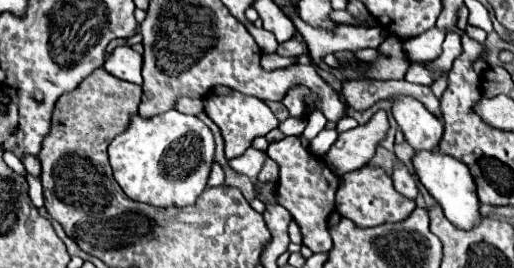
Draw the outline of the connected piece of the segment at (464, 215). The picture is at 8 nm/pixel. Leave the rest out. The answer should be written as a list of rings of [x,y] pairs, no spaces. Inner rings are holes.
[[[434,149],[434,151],[416,151],[416,155],[412,157],[412,165],[414,165],[414,173],[418,175],[420,183],[440,203],[440,207],[444,209],[444,215],[456,227],[472,229],[474,225],[478,225],[478,221],[480,221],[480,213],[478,213],[480,201],[476,197],[476,185],[474,185],[474,179],[470,175],[470,169],[462,161],[456,161],[454,157]]]

